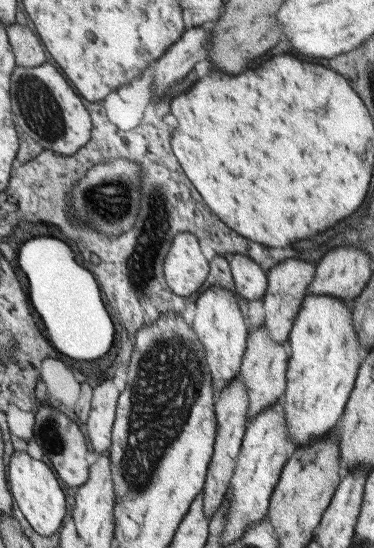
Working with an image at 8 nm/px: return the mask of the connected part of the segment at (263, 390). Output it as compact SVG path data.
M263 326L255 329L247 337L238 375L241 376L244 386L248 390L249 421L263 412L268 405L277 403L283 396L287 387L288 359L289 346L273 341Z

